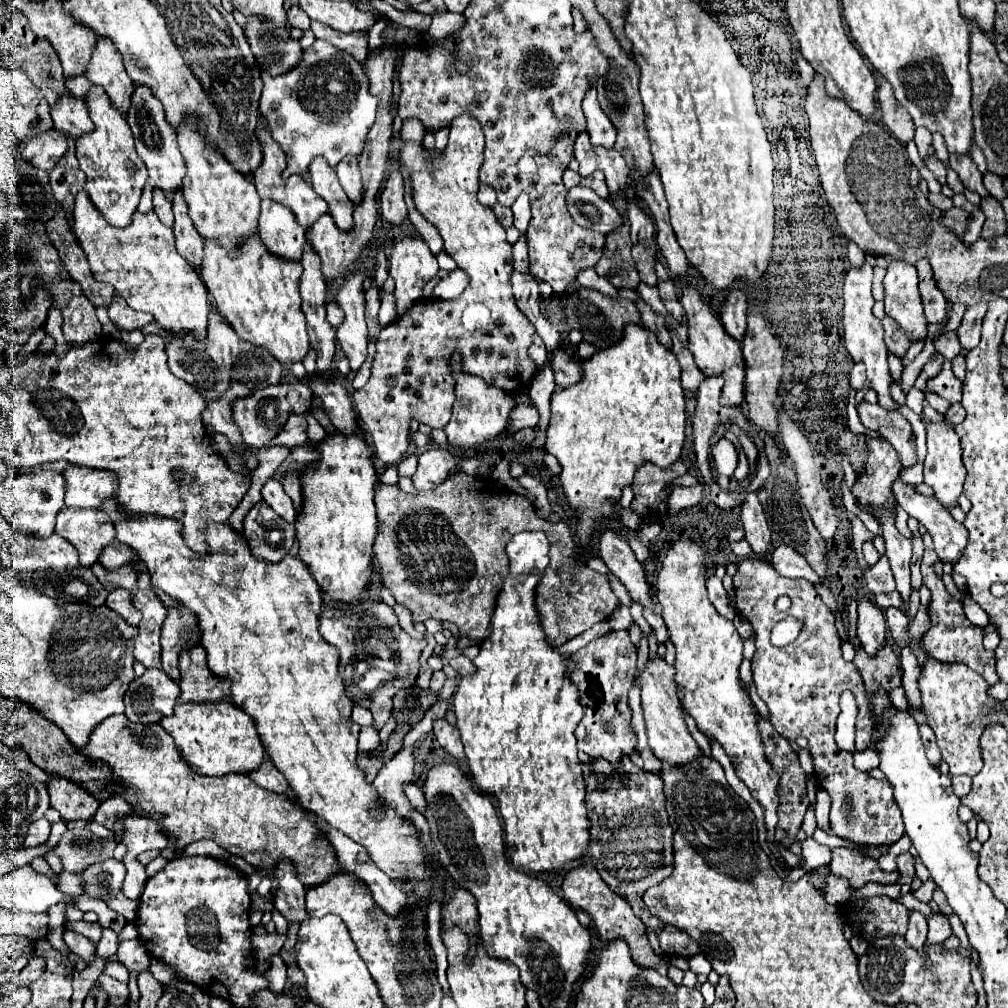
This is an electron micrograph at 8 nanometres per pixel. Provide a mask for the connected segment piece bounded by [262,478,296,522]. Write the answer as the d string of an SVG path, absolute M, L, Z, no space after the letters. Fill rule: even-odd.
M270 478L264 488L262 488L262 500L268 502L286 522L294 522L296 520L296 508L290 500L290 496L284 492L282 484L274 478Z

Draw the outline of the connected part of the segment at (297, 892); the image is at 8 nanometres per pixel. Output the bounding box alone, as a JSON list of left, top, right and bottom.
[274,860,308,922]

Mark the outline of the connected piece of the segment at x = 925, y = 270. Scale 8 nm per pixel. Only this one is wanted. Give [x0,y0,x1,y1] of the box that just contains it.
[916,258,946,324]

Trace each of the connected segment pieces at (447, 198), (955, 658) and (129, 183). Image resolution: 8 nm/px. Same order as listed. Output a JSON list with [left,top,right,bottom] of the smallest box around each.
[[352,114,534,464],[922,538,1000,684],[76,84,148,226]]

